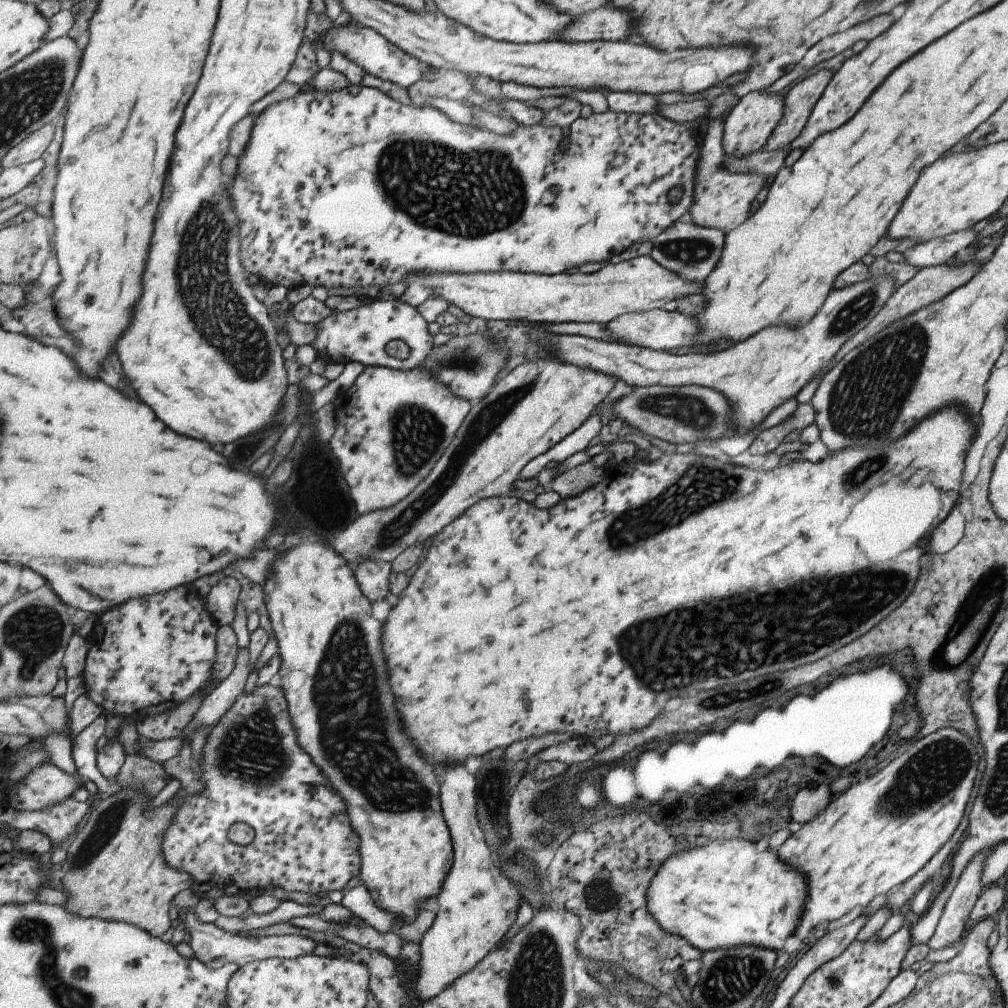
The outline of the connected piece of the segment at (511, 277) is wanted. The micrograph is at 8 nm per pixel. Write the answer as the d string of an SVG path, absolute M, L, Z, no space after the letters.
M639 256L637 258L608 264L594 273L582 274L576 271L559 273L556 275L542 275L537 273L523 273L521 271L503 271L500 273L441 273L431 275L430 272L419 275L409 275L403 278L406 288L399 296L399 302L417 307L423 304L427 298L432 298L437 293L451 303L453 307L463 309L472 317L495 320L524 320L530 323L555 323L555 322L598 322L607 325L609 322L621 318L625 314L635 314L652 309L662 309L664 304L670 300L679 302L681 298L689 294L701 294L703 290L703 279L699 282L689 282L682 275L674 271L666 270L659 266L650 256Z

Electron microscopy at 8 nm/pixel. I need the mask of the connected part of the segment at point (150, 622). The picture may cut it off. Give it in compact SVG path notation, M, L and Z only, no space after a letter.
M183 586L183 590L171 590L169 594L155 594L151 598L139 598L116 606L100 616L89 639L84 680L85 694L108 716L131 717L136 721L149 715L160 715L175 706L199 695L212 680L218 654L217 634L220 626L207 610L205 596L199 590Z

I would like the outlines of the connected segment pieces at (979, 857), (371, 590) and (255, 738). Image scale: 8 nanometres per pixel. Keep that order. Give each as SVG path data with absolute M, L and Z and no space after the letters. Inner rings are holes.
M992 845L989 849L984 849L976 854L961 871L949 898L942 908L941 916L933 934L929 938L929 942L926 942L929 951L945 948L961 936L967 914L971 912L979 893L983 889L980 883L980 872L984 858L996 846Z
M365 559L353 567L362 592L370 602L382 602L389 593L389 576L394 571L392 562Z
M267 684L259 686L250 694L241 694L235 701L233 707L225 713L221 720L214 726L214 729L209 733L207 742L200 752L200 764L195 762L200 767L202 773L196 779L204 785L202 793L191 795L176 812L174 823L170 829L166 830L166 836L163 837L162 853L165 855L166 861L175 870L186 872L192 876L194 882L193 890L200 897L211 901L213 904L219 901L221 897L230 897L235 895L247 896L253 899L264 892L267 886L275 886L282 888L287 892L307 892L309 894L321 894L321 892L333 892L333 890L345 890L345 886L362 873L362 853L361 845L362 838L354 829L352 824L349 824L347 814L343 814L347 810L347 804L343 802L341 794L337 794L337 790L333 790L329 777L313 762L313 758L299 746L297 738L296 726L294 725L286 693L280 686L271 686ZM235 822L246 822L255 832L254 839L248 845L239 845L229 840L229 830Z

